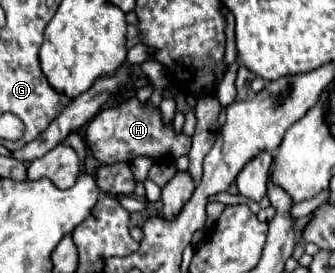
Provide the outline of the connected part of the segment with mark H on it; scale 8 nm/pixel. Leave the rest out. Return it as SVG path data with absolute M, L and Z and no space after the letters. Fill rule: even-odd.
M137 98L127 100L119 108L105 108L101 110L85 130L85 146L93 152L93 156L103 164L117 164L117 162L131 162L137 156L151 156L155 162L163 162L169 158L179 158L181 154L189 152L191 138L185 134L175 136L173 126L163 126L159 110L147 106L141 106Z

